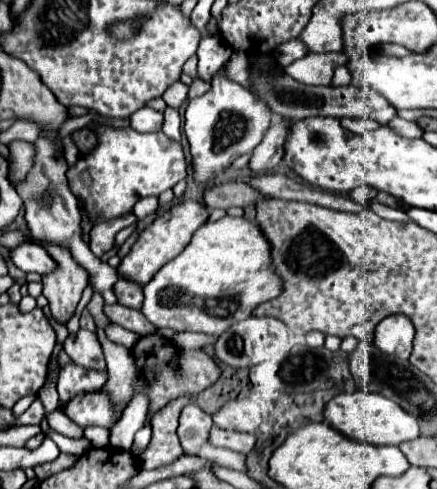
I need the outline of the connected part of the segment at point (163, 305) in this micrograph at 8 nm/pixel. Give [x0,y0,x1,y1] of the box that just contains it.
[141,216,281,336]

